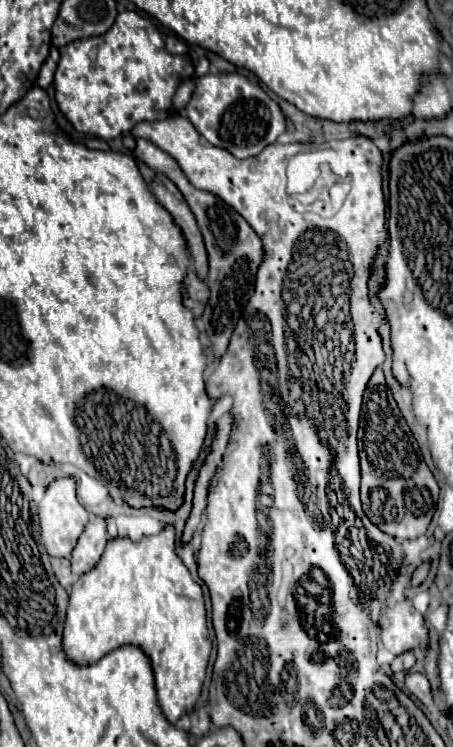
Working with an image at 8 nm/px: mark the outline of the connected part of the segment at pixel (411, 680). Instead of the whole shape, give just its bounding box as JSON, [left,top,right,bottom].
[406,672,434,706]

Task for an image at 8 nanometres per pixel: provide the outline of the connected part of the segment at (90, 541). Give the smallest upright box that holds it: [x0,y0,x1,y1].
[72,518,108,576]

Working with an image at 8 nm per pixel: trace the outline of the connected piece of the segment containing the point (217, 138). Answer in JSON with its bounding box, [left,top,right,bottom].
[186,74,286,158]

